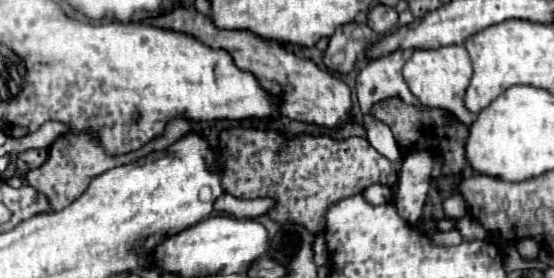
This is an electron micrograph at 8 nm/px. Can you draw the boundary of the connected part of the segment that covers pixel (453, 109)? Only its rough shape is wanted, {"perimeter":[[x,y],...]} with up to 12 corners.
{"perimeter":[[460,44],[414,50],[404,64],[410,92],[466,126],[472,62]]}

